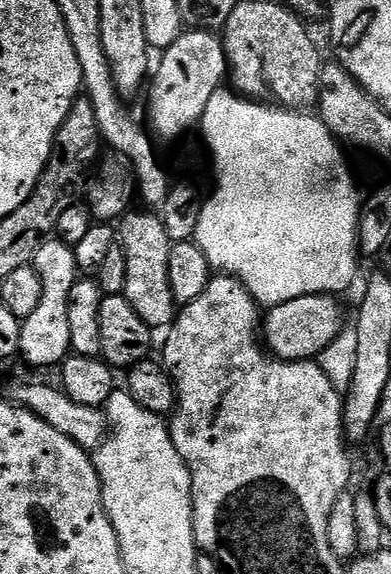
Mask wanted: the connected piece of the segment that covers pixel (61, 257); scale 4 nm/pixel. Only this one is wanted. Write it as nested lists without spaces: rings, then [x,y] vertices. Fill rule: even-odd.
[[[48,240],[39,247],[33,265],[41,278],[41,304],[37,304],[33,316],[22,319],[18,357],[24,358],[31,366],[58,367],[72,353],[67,309],[69,292],[73,292],[73,284],[80,277],[74,249],[64,242]]]

